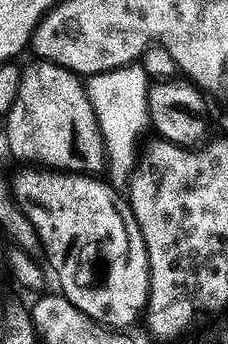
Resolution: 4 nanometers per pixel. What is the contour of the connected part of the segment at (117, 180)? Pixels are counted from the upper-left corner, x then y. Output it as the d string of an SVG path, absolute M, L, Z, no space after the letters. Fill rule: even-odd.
M134 63L124 69L111 70L108 73L93 74L85 83L86 94L96 112L98 127L104 144L104 174L114 189L129 187L140 162L138 136L149 127L149 94L152 80L141 63Z

